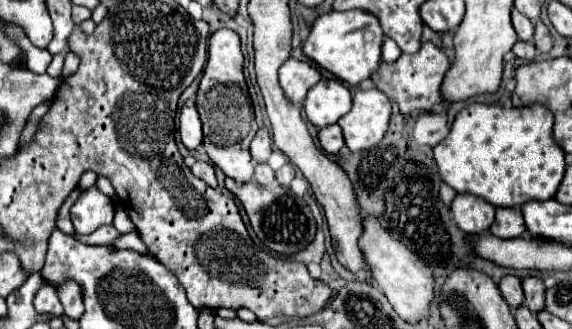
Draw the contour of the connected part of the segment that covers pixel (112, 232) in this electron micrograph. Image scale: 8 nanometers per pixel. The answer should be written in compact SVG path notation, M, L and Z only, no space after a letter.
M100 226L98 230L94 230L92 234L88 236L76 236L80 242L86 242L86 244L114 244L116 238L120 238L120 232L114 228L114 226Z

